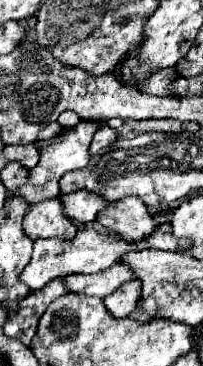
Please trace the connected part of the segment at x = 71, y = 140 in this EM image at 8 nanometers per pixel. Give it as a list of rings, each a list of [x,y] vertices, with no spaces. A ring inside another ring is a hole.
[[[81,120],[77,126],[73,128],[63,128],[59,138],[49,142],[49,144],[43,144],[43,142],[37,142],[37,150],[39,150],[39,164],[33,168],[31,176],[29,176],[29,184],[23,184],[21,186],[21,196],[25,196],[25,200],[29,200],[29,204],[37,204],[41,200],[49,200],[49,198],[57,198],[61,192],[59,192],[59,180],[65,172],[71,172],[71,170],[81,170],[87,166],[87,162],[91,160],[91,154],[89,154],[89,144],[97,132],[97,128],[101,126],[103,122],[99,120]]]

